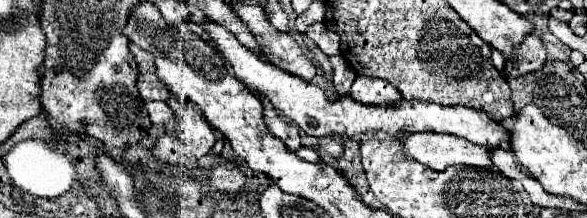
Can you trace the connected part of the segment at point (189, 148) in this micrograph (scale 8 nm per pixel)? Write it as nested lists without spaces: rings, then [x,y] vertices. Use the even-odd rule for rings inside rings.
[[[182,101],[180,109],[176,111],[176,121],[180,125],[180,137],[184,143],[184,151],[190,159],[202,157],[208,153],[216,141],[212,125],[202,117],[202,111],[190,103]]]

